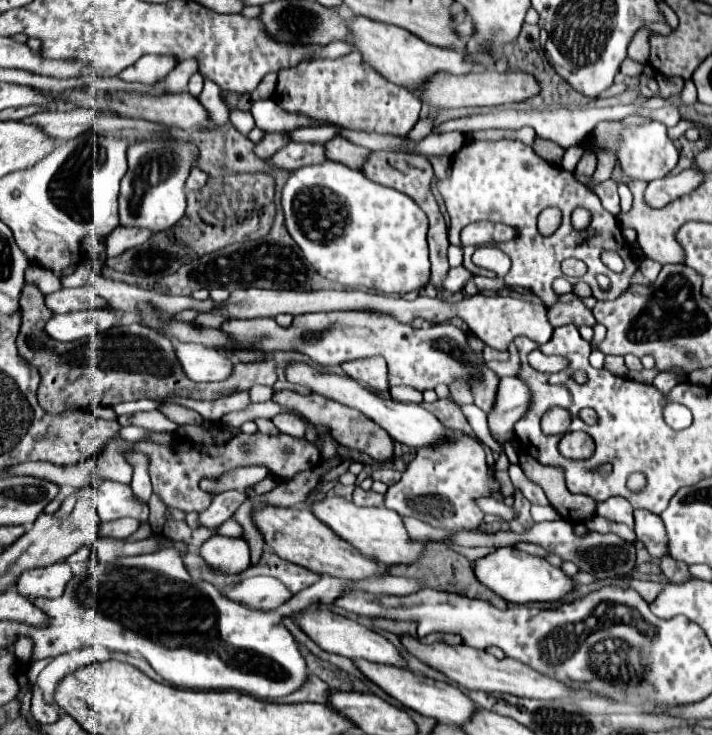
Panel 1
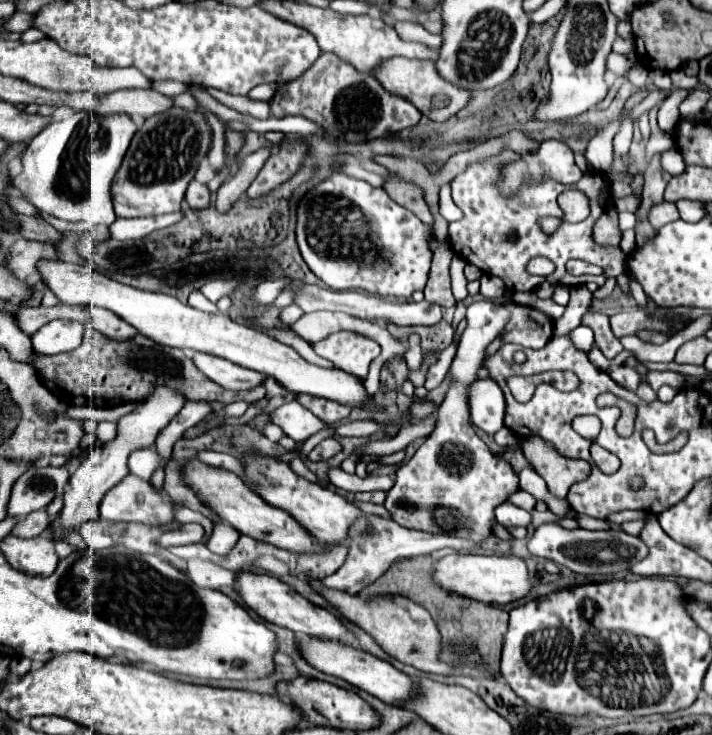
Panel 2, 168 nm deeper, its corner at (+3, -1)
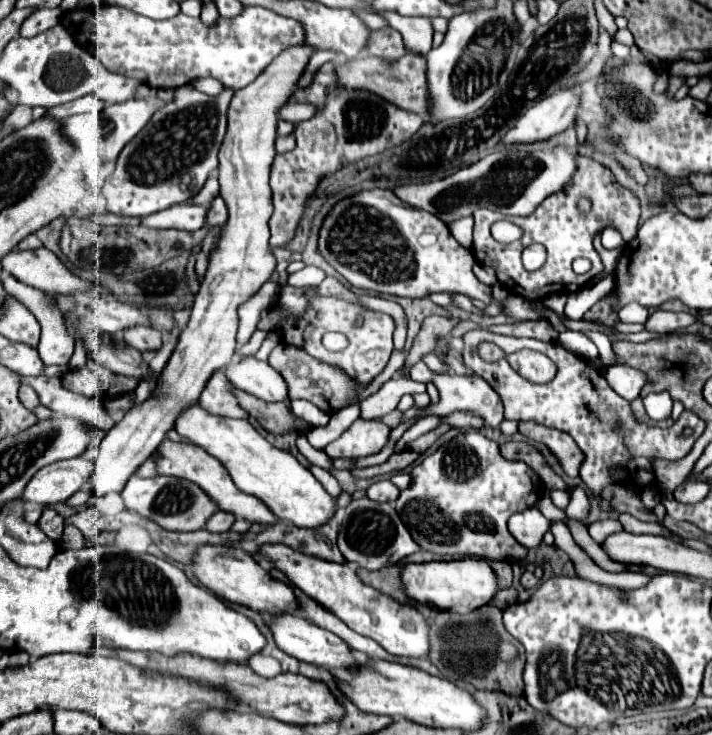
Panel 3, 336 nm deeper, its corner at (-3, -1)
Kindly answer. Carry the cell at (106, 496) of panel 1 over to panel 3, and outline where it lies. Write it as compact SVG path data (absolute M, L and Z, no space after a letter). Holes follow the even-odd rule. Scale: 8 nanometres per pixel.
M132 475L122 489L122 499L126 509L140 513L146 519L156 521L160 527L170 531L196 531L206 525L206 521L214 515L218 505L192 481L184 481L178 477L164 477L154 475L150 479L142 479L138 475Z

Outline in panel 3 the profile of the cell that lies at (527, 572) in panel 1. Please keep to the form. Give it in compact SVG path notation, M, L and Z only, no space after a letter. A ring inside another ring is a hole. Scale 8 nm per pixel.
M478 557L430 561L430 563L404 563L400 567L400 581L406 595L416 603L424 603L440 611L452 611L460 615L486 605L498 591L498 581L494 577L494 571L484 559Z

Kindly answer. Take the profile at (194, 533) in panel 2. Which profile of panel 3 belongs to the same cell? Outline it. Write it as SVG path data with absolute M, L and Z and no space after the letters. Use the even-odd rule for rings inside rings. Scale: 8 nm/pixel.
M216 511L210 517L210 521L206 523L206 529L214 531L214 533L222 533L222 531L228 531L234 521L236 521L236 515L232 515L228 511Z

